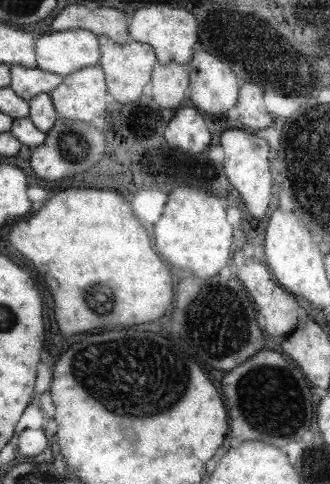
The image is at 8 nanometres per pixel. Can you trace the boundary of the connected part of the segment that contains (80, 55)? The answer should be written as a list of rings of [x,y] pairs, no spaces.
[[[89,30],[55,31],[37,39],[37,66],[62,77],[99,65],[102,53],[99,36]]]

